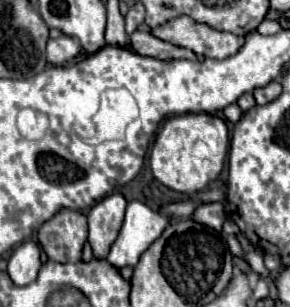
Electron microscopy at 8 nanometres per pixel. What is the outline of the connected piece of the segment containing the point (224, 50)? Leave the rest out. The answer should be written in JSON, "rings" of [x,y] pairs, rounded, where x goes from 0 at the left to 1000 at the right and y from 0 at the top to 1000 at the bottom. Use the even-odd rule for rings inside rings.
{"rings":[[[645,52],[603,59],[569,85],[528,91],[528,111],[610,150],[659,156],[693,189],[790,189],[817,176],[845,137],[838,117],[748,104],[707,78],[679,78]]]}

